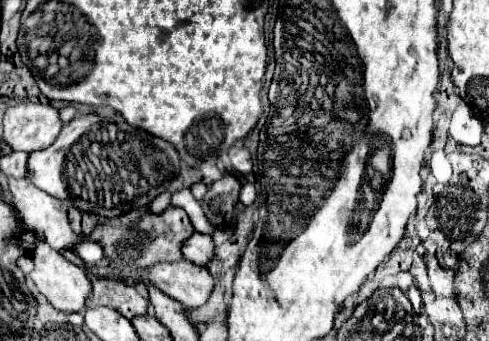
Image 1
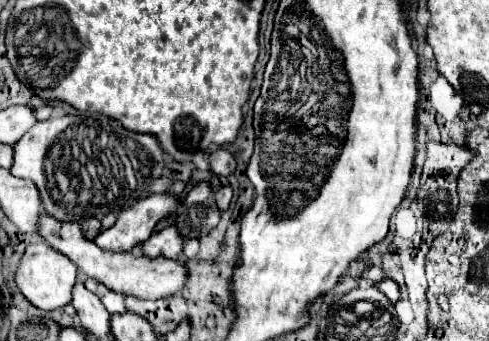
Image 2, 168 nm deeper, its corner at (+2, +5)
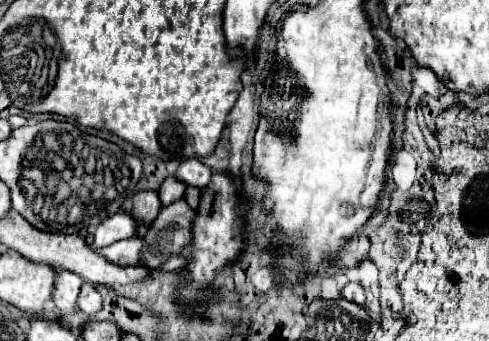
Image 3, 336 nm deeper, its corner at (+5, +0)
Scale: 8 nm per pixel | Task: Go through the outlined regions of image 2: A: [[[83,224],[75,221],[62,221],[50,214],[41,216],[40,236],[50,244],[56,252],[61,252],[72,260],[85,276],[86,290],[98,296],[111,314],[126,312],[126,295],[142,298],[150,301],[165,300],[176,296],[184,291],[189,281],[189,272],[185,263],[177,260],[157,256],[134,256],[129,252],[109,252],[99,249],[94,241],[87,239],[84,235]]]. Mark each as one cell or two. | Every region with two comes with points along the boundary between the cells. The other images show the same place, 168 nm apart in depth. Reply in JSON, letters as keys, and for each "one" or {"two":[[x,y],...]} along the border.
{"A":{"two":[[89,279],[95,279],[125,295]]}}

